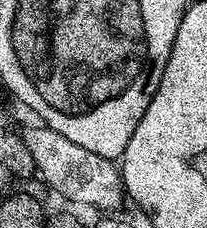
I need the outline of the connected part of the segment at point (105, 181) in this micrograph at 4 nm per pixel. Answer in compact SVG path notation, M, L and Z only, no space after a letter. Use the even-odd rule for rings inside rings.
M45 124L28 126L21 129L21 136L28 152L32 154L37 173L58 194L70 202L82 206L94 206L102 212L114 212L125 201L125 186L119 165L107 155L91 152L80 144L60 136L58 132Z

